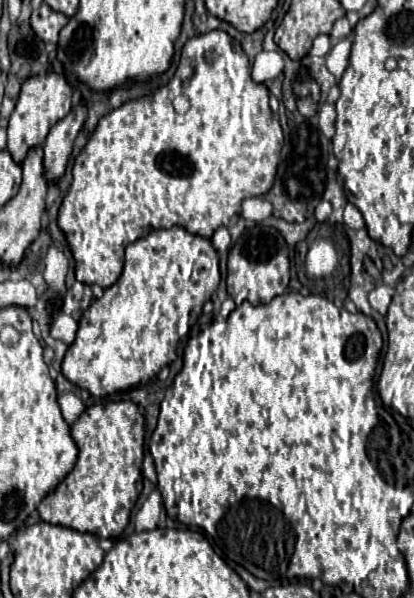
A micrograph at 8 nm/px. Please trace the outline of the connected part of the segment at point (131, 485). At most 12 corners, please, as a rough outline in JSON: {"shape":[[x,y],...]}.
{"shape":[[99,403],[71,425],[47,523],[117,539],[143,491],[143,415]]}

